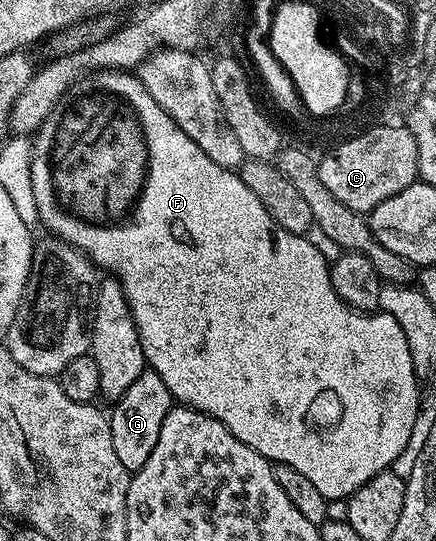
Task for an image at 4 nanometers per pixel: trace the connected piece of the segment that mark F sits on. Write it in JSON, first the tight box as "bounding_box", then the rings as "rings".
{"bounding_box":[30,70,420,500],"rings":[[[99,70],[93,76],[87,77],[85,81],[81,83],[81,86],[82,98],[74,98],[71,102],[69,102],[69,100],[59,102],[58,105],[54,107],[54,111],[42,121],[41,126],[38,127],[32,138],[30,179],[32,180],[32,188],[36,196],[38,220],[43,227],[46,225],[47,228],[50,229],[49,233],[53,235],[53,237],[60,238],[63,242],[75,246],[77,250],[84,251],[84,253],[89,256],[91,262],[94,263],[95,267],[101,268],[103,271],[106,269],[105,273],[107,275],[117,278],[118,281],[122,283],[122,291],[126,293],[130,311],[136,320],[136,332],[140,336],[140,344],[142,345],[142,351],[146,357],[147,367],[154,370],[156,376],[160,376],[160,380],[164,380],[164,388],[168,388],[171,399],[173,399],[175,403],[190,406],[193,410],[198,410],[202,414],[207,414],[216,420],[220,420],[220,424],[224,424],[228,428],[228,432],[232,432],[232,436],[236,436],[236,440],[240,440],[244,444],[248,444],[248,448],[260,452],[260,456],[264,456],[271,464],[288,464],[292,468],[296,468],[296,472],[301,472],[302,475],[308,476],[308,480],[312,480],[312,484],[316,484],[316,488],[320,491],[320,496],[324,496],[328,500],[345,500],[349,498],[351,494],[356,493],[364,484],[368,484],[368,480],[372,480],[372,476],[376,476],[382,470],[391,469],[396,460],[396,456],[400,456],[400,452],[404,452],[404,444],[408,444],[408,436],[412,436],[412,424],[416,424],[416,416],[418,415],[420,405],[420,393],[418,394],[420,379],[414,371],[412,352],[409,351],[408,341],[405,340],[404,332],[401,331],[400,324],[386,313],[366,313],[361,310],[353,310],[343,298],[338,298],[336,296],[336,288],[332,288],[328,260],[315,246],[311,245],[309,237],[293,234],[284,228],[280,228],[280,224],[276,224],[272,220],[272,216],[268,216],[264,204],[260,204],[260,200],[256,200],[256,196],[252,196],[252,192],[248,192],[248,184],[244,184],[241,173],[216,164],[210,159],[206,153],[170,119],[168,112],[164,112],[164,110],[156,104],[156,100],[152,100],[152,96],[148,96],[148,88],[144,88],[144,84],[138,79],[137,73],[124,70]]]}

